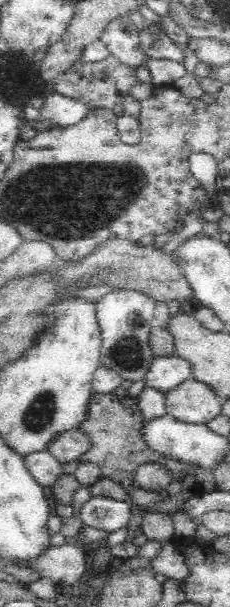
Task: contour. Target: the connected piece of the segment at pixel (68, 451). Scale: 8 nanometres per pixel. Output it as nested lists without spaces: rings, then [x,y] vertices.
[[[68,429],[60,433],[48,450],[61,464],[79,461],[80,457],[91,447],[90,437],[80,429]]]

